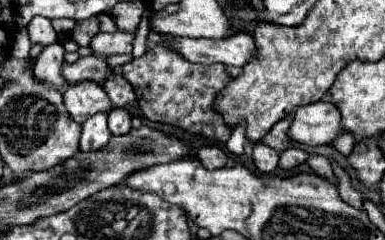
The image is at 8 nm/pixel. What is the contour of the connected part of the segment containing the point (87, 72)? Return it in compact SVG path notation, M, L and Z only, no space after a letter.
M86 56L86 58L78 58L74 64L64 64L62 74L68 80L68 84L76 84L82 80L94 80L98 84L104 84L104 80L116 74L116 70L112 70L102 58Z

